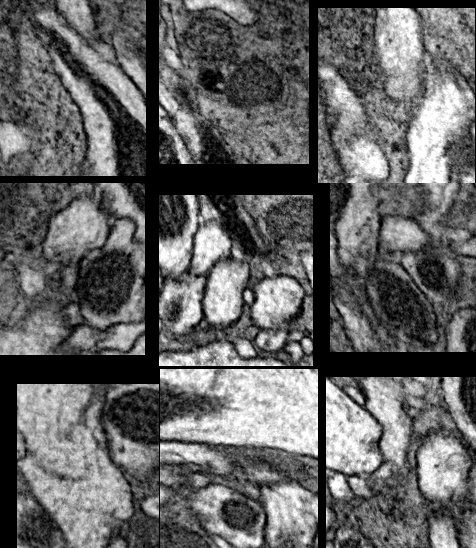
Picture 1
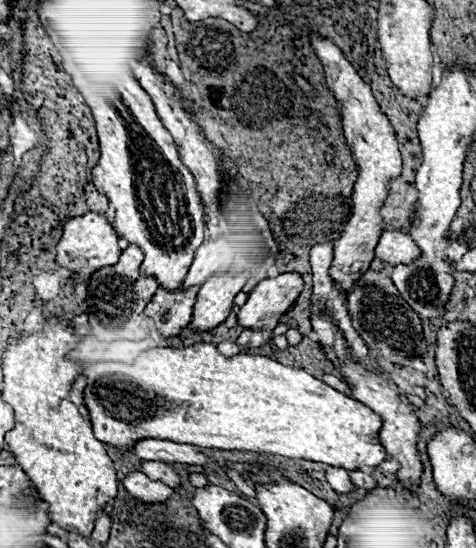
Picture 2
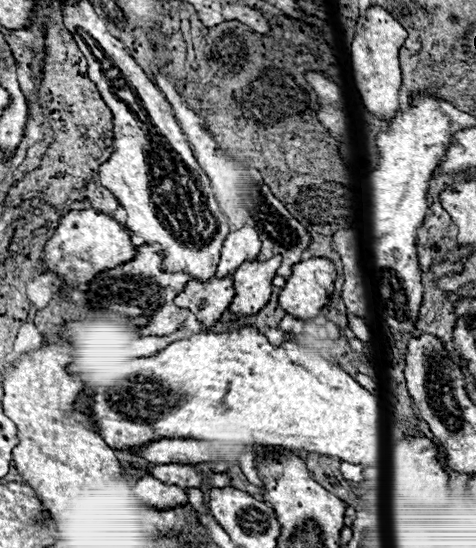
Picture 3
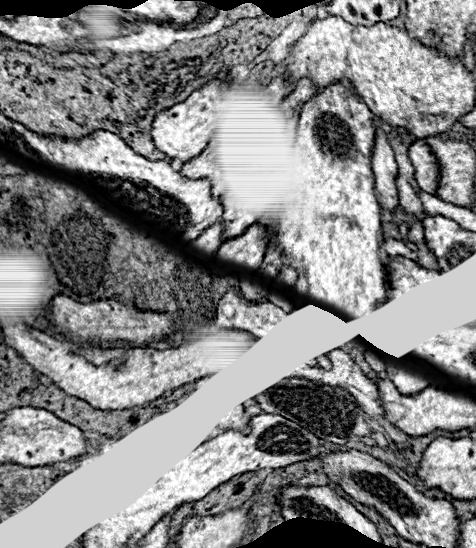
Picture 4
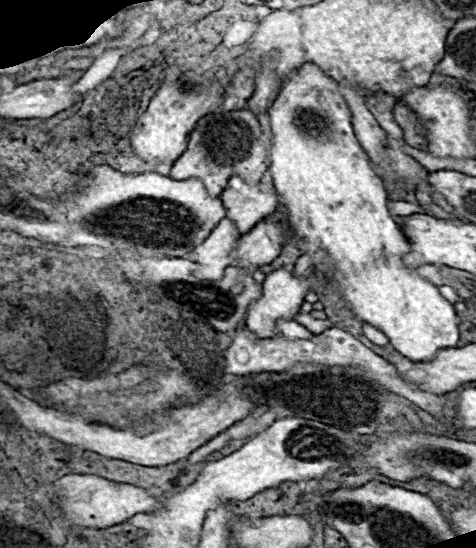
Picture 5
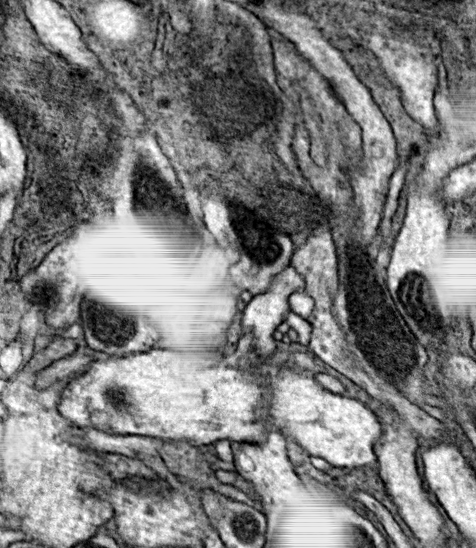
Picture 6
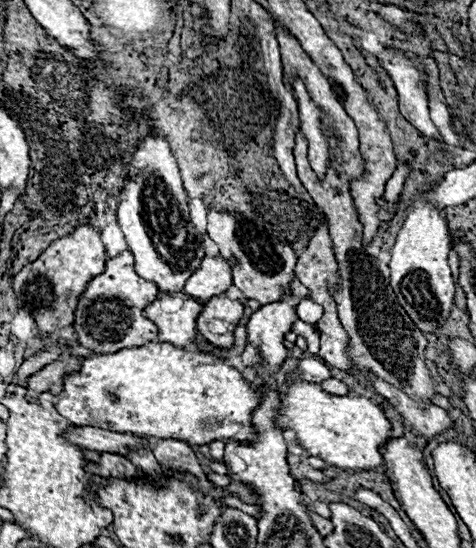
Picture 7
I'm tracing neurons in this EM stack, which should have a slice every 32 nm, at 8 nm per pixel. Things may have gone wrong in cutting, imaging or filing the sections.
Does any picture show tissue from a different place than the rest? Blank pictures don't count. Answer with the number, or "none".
none

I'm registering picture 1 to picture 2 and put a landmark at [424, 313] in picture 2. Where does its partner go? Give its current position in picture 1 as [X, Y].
[437, 301]

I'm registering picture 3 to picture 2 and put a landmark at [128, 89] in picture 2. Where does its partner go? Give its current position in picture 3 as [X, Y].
[148, 95]

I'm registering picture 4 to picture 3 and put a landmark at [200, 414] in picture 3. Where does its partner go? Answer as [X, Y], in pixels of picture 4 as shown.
[354, 195]

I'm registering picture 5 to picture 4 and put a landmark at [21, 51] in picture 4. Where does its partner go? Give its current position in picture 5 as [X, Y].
[15, 127]

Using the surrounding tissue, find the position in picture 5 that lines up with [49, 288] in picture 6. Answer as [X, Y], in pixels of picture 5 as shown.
[183, 91]

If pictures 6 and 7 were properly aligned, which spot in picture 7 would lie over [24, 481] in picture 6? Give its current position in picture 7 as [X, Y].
[33, 479]

